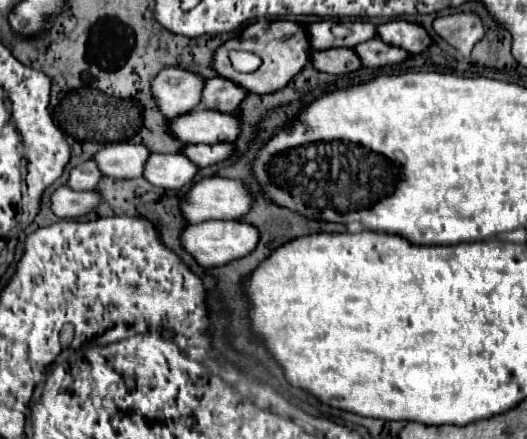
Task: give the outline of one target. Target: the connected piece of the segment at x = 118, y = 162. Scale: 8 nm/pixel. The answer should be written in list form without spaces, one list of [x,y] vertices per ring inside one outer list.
[[[111,144],[99,148],[93,154],[97,168],[103,176],[133,180],[143,174],[143,164],[151,152],[145,146],[135,144]]]

